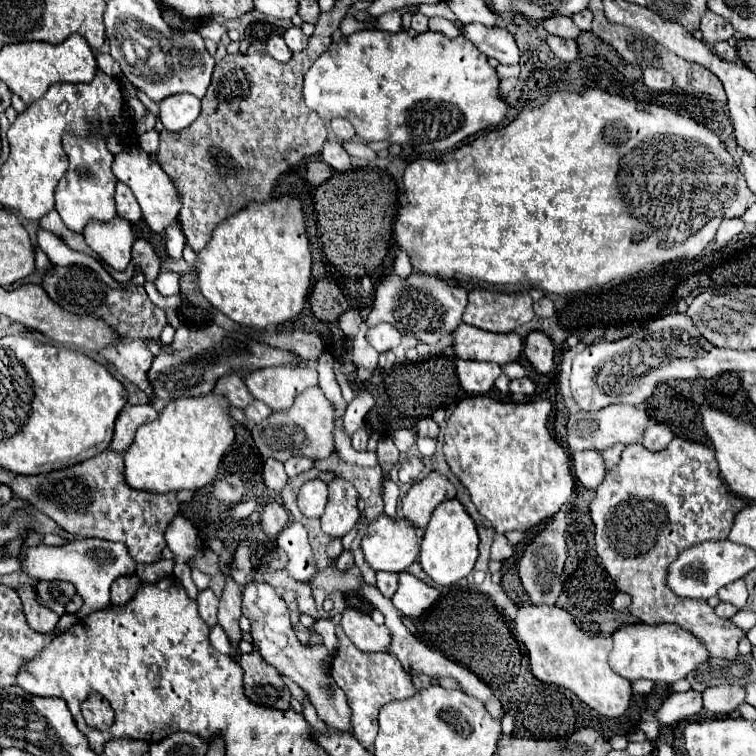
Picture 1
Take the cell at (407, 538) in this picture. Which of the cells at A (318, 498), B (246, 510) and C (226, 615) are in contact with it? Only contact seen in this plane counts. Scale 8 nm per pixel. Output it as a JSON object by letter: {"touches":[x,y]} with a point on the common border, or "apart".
{"A":"apart","B":"apart","C":"apart"}

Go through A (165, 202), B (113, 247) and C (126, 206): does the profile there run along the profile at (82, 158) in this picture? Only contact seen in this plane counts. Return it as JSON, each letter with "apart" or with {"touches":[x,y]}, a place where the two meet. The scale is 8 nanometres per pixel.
{"A":{"touches":[112,169]},"B":{"touches":[98,221]},"C":{"touches":[114,198]}}

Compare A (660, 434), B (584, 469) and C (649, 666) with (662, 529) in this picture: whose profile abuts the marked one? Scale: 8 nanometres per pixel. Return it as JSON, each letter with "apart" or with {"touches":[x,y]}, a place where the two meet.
{"A":{"touches":[657,450]},"B":{"touches":[602,481]},"C":{"touches":[682,628]}}

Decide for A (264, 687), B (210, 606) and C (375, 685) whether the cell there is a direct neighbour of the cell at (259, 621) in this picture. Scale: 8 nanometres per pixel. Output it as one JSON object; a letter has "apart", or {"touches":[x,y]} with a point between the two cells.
{"A":{"touches":[268,662]},"B":"apart","C":{"touches":[344,694]}}

